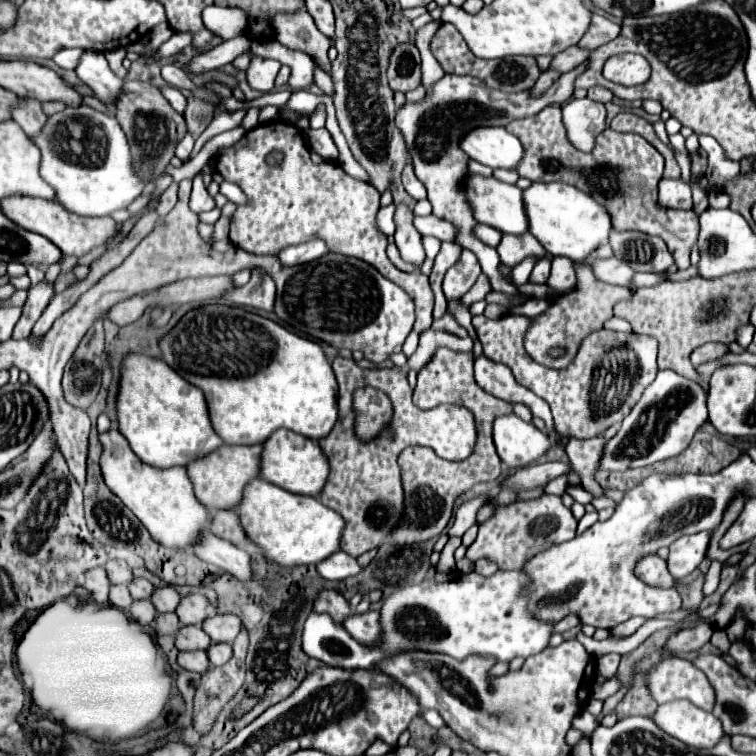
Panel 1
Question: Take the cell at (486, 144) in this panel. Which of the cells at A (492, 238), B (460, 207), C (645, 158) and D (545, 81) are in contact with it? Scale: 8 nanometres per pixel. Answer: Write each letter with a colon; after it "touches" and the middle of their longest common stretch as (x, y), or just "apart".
A: apart
B: touches (472, 130)
C: touches (521, 144)
D: apart

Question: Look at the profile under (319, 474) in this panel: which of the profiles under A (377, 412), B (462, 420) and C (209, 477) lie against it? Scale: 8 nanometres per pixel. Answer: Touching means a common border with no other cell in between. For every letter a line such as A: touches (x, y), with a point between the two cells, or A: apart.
A: apart
B: touches (328, 465)
C: touches (260, 460)

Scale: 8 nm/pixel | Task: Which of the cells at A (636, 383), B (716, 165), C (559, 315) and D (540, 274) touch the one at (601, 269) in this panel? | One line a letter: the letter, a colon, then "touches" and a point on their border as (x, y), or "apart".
A: apart
B: apart
C: touches (603, 281)
D: apart

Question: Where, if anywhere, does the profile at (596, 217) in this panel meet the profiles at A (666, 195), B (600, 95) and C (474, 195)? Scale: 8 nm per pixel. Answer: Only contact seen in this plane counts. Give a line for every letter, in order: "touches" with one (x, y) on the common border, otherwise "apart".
A: apart
B: apart
C: touches (525, 211)

